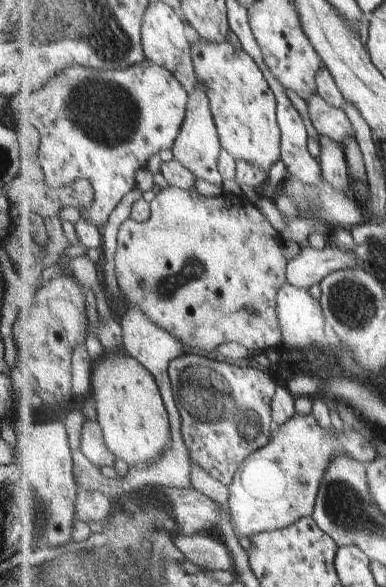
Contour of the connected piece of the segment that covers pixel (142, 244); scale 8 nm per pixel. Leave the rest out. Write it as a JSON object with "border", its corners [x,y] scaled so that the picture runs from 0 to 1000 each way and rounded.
{"border":[[[446,315],[417,322],[389,346],[391,370],[378,378],[360,380],[337,371],[316,382],[306,397],[295,457],[311,494],[326,511],[355,516],[409,555],[461,574],[474,586],[492,589],[492,593],[518,593],[518,596],[544,600],[544,596],[560,598],[565,589],[575,589],[585,583],[614,583],[648,601],[658,601],[718,595],[736,586],[733,564],[718,540],[718,497],[744,479],[744,450],[749,445],[736,440],[728,426],[738,402],[710,392],[710,385],[668,359],[663,349],[648,341],[632,344],[632,341],[617,341],[617,337],[601,337],[601,334],[575,334],[573,330],[526,337],[503,322],[477,324]]]}

